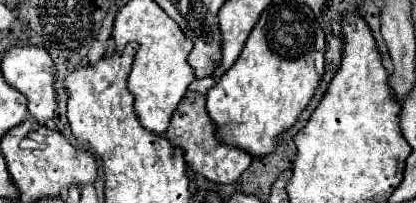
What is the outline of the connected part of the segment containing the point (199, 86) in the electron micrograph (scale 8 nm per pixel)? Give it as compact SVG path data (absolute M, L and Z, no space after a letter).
M209 77L209 79L195 79L191 85L189 85L183 101L179 103L177 111L173 113L173 119L171 119L171 125L169 129L165 131L165 137L177 145L177 147L183 147L185 151L185 161L193 167L193 171L201 173L205 179L213 181L213 183L233 183L241 177L241 173L251 165L253 157L245 151L245 149L239 149L239 147L229 147L225 143L221 143L215 133L217 133L217 127L215 123L211 121L207 109L205 109L205 93L209 87L213 87L215 79Z

